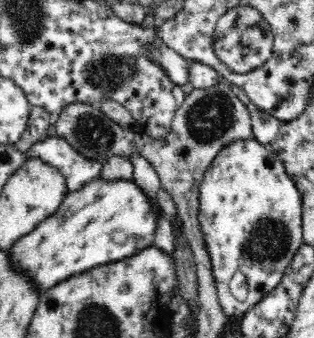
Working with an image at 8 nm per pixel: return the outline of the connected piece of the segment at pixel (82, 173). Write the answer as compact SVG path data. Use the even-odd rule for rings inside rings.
M57 136L34 145L29 154L30 158L40 159L56 168L66 180L69 192L78 191L86 183L101 178L103 163L84 157Z

